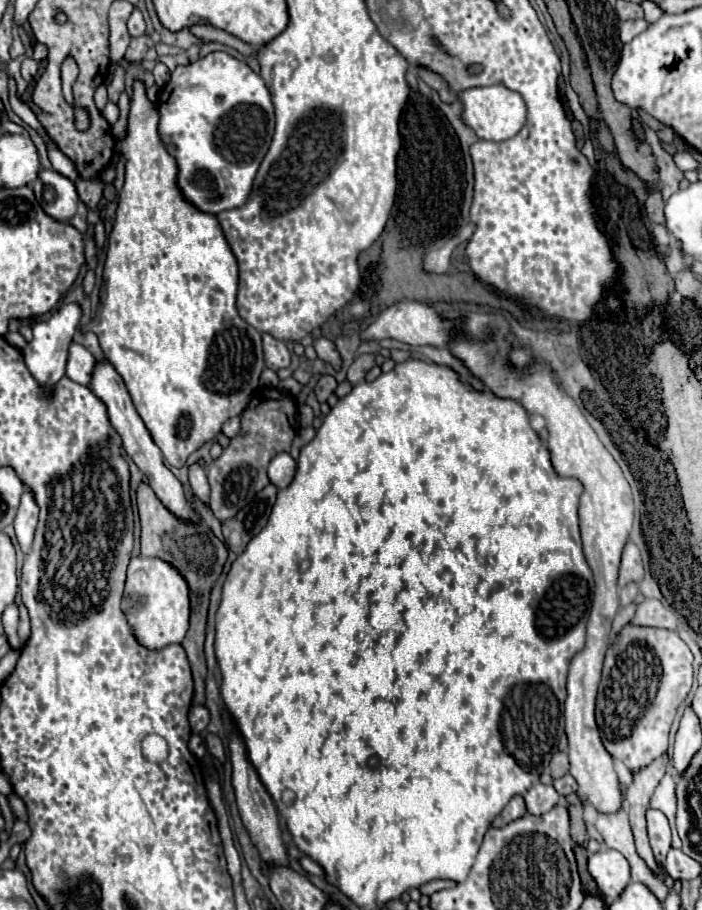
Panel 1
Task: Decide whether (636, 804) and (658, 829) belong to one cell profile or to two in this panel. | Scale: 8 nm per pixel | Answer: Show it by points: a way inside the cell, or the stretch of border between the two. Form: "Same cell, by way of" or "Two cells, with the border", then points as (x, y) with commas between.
Two cells, with the border (650, 808), (648, 808), (648, 811), (646, 812), (646, 828), (648, 831), (648, 838), (657, 865), (662, 870), (665, 871)

